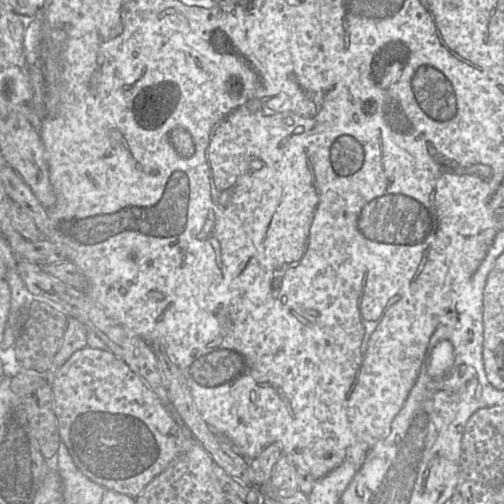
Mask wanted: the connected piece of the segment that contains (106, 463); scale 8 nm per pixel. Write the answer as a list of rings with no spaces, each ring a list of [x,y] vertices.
[[[88,346],[77,350],[58,370],[51,383],[51,389],[59,436],[62,443],[66,446],[72,462],[84,476],[102,486],[105,490],[125,494],[134,499],[137,498],[159,473],[164,471],[197,441],[188,427],[181,426],[174,419],[170,409],[161,403],[149,386],[123,360],[116,357],[111,351],[103,351]]]

